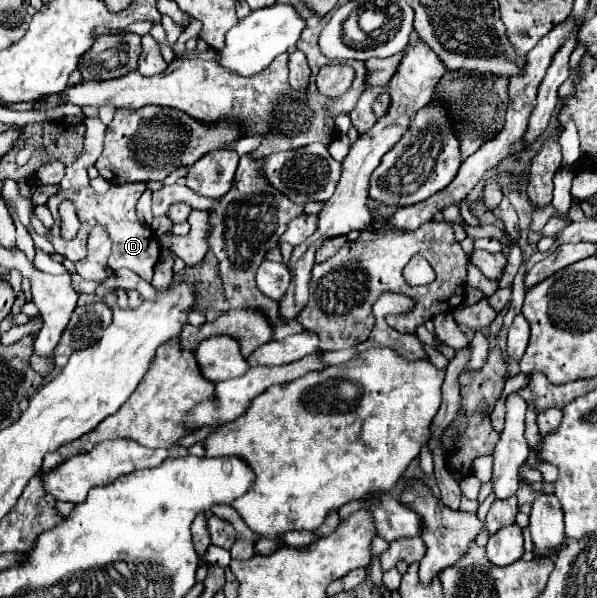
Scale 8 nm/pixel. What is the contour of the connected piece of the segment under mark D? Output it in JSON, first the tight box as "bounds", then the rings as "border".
{"bounds":[46,183,160,281],"border":[[[126,183],[126,185],[112,185],[110,191],[104,193],[104,195],[96,195],[92,187],[88,187],[88,189],[70,189],[70,191],[62,191],[58,195],[52,195],[46,203],[52,213],[56,213],[58,205],[62,201],[72,201],[74,207],[76,207],[76,215],[82,223],[82,227],[80,227],[80,231],[74,239],[64,239],[60,235],[60,229],[52,227],[54,251],[68,257],[70,261],[80,261],[80,255],[88,255],[86,245],[88,245],[90,231],[94,229],[94,225],[102,225],[108,231],[108,237],[112,241],[112,253],[110,253],[110,259],[108,259],[108,267],[112,271],[126,267],[126,269],[132,269],[134,273],[138,273],[142,279],[150,281],[152,275],[154,275],[154,267],[160,261],[160,241],[152,233],[150,227],[142,225],[136,219],[136,203],[138,203],[140,195],[144,193],[144,189],[146,189],[146,183]]]}

